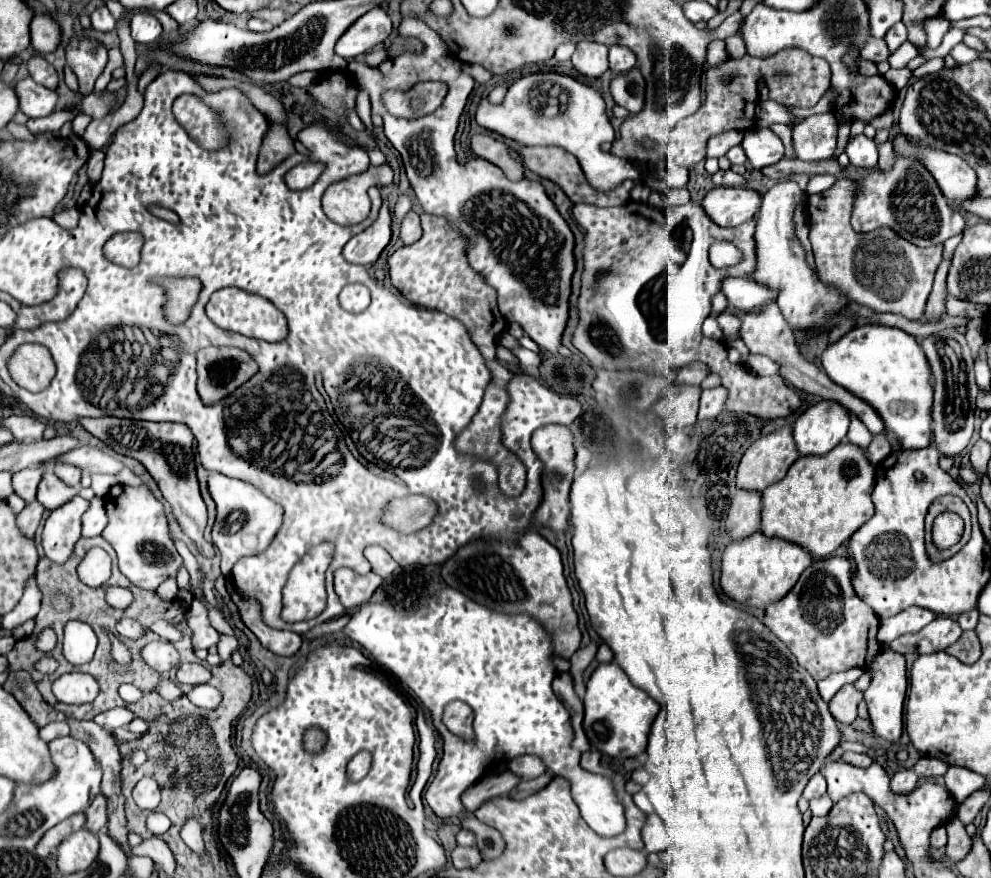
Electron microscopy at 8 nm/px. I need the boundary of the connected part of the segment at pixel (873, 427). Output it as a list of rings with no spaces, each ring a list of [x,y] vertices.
[[[770,302],[762,312],[758,312],[758,314],[748,314],[748,316],[746,316],[746,314],[738,314],[734,308],[728,308],[728,310],[742,320],[740,338],[742,338],[742,342],[746,344],[746,348],[750,350],[750,354],[762,354],[762,356],[768,356],[770,360],[778,362],[778,374],[780,374],[788,384],[792,384],[794,388],[804,390],[804,392],[808,392],[808,394],[816,394],[816,396],[822,396],[822,398],[830,398],[830,400],[840,402],[842,406],[846,406],[850,412],[854,412],[854,414],[866,424],[866,428],[868,428],[868,430],[872,432],[872,436],[874,436],[872,442],[870,442],[870,446],[866,448],[872,464],[882,462],[882,458],[886,458],[886,456],[890,454],[888,430],[886,430],[882,418],[878,418],[878,412],[876,412],[872,406],[866,406],[866,402],[854,398],[854,394],[850,394],[848,390],[842,390],[842,386],[830,382],[830,378],[826,376],[826,372],[818,370],[818,366],[810,364],[810,362],[798,352],[794,332],[792,332],[792,328],[788,326],[788,322],[784,320],[784,316],[782,316],[782,312],[780,312],[780,308],[778,308],[776,302]]]

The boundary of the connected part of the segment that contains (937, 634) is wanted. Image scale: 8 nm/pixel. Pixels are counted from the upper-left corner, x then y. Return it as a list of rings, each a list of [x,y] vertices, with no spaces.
[[[938,616],[934,622],[924,626],[920,632],[900,636],[888,648],[900,654],[906,654],[906,652],[930,654],[930,652],[946,650],[950,644],[954,644],[960,638],[960,634],[962,634],[962,628],[958,626],[956,620]]]

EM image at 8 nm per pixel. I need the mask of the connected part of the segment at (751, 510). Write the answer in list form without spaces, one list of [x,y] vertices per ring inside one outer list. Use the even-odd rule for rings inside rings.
[[[736,490],[726,516],[726,532],[730,540],[748,538],[750,534],[760,530],[760,506],[760,492]]]

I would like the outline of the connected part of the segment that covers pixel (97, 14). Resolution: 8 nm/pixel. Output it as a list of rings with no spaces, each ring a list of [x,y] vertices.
[[[100,6],[98,10],[94,10],[90,14],[90,20],[92,20],[92,28],[98,32],[110,32],[116,28],[116,20],[112,18],[112,14],[108,12],[106,6]]]

